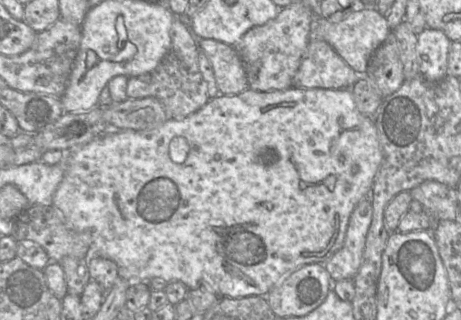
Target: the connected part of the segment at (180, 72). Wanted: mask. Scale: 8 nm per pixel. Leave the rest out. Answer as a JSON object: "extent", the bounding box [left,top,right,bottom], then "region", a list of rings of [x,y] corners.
{"extent":[126,18,208,120],"region":[[[177,18],[171,29],[171,47],[159,64],[151,71],[128,78],[126,93],[130,99],[157,98],[169,120],[180,120],[202,108],[208,101],[207,86],[198,65],[199,46],[188,28]]]}

